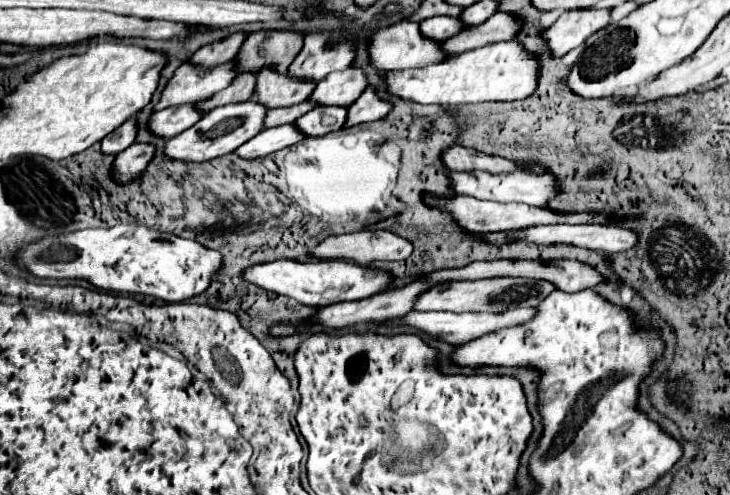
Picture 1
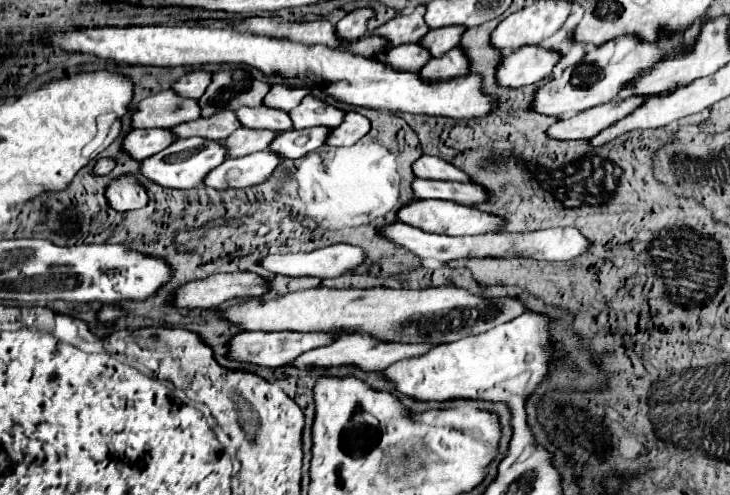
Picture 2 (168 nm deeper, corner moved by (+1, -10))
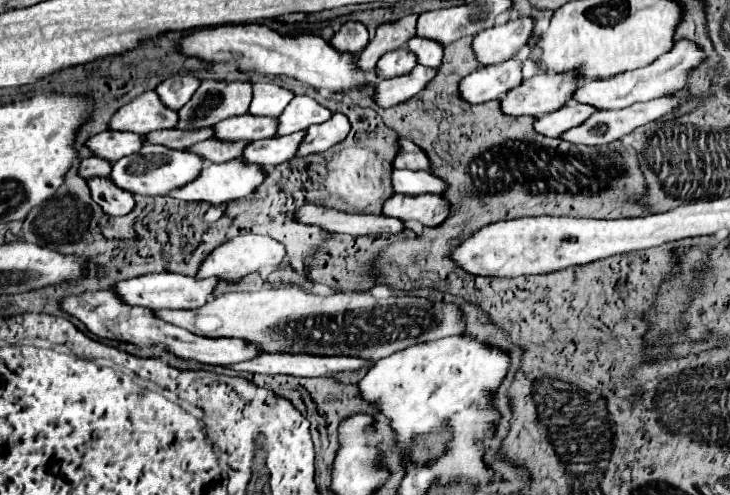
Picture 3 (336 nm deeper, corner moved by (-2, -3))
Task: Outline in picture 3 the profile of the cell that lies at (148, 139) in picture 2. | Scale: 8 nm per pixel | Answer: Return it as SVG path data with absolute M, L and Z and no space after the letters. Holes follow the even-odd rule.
M102 131L86 141L86 147L94 157L102 157L106 161L118 161L130 153L136 153L144 139L136 133L126 131Z

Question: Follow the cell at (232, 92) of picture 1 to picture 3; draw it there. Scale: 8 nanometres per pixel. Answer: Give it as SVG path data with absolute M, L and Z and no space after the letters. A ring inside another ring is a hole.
M212 127L202 129L202 131L176 131L176 129L164 129L164 131L154 131L144 137L144 143L152 145L164 145L168 149L188 149L194 143L200 143L204 139L212 137Z

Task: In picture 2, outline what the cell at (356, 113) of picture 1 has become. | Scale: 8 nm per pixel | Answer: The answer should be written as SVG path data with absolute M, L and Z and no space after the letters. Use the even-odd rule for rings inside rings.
M347 112L343 124L331 130L327 144L329 146L353 146L367 132L369 132L369 120L359 112Z

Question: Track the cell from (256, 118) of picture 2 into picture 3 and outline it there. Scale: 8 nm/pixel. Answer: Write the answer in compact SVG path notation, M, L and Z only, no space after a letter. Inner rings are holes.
M240 115L230 117L218 125L214 125L214 139L218 141L248 141L254 143L258 139L272 137L276 131L276 119L272 117L254 117L254 115Z

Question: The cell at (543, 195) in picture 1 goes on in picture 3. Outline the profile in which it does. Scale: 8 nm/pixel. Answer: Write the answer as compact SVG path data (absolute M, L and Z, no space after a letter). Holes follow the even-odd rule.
M392 171L392 189L394 193L404 195L422 195L422 193L436 193L440 195L446 187L446 183L438 177L434 177L430 171Z

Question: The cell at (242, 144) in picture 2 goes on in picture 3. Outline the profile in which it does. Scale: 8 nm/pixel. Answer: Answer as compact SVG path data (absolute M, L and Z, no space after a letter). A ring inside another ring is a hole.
M206 139L202 143L196 143L192 147L188 147L186 151L198 153L198 157L202 157L208 163L222 163L222 161L230 161L234 157L242 155L242 149L248 143L244 141L236 141L236 143L224 143L224 141L214 141L214 139Z

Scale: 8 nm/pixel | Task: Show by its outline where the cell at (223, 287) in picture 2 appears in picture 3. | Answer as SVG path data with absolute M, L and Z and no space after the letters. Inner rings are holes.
M150 273L118 281L112 287L112 291L118 293L118 299L126 301L126 305L138 305L150 311L158 311L158 309L196 309L212 297L214 287L216 287L214 279L196 279L178 273Z

